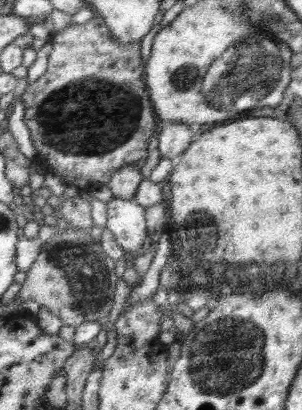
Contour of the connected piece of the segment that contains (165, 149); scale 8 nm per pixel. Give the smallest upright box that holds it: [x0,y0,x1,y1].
[159,121,196,159]

